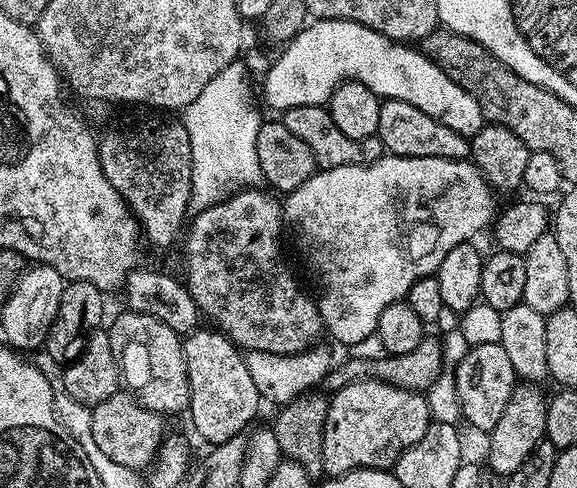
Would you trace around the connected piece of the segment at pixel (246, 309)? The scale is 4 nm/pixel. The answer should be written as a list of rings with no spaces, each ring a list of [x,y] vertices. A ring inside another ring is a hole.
[[[257,186],[240,189],[226,200],[212,204],[210,208],[200,209],[192,217],[187,235],[184,237],[186,240],[183,283],[191,298],[195,298],[202,313],[208,319],[210,316],[214,320],[212,323],[238,348],[265,351],[279,356],[295,355],[307,351],[321,340],[321,312],[317,309],[316,299],[301,289],[300,282],[293,277],[293,272],[281,253],[282,201],[272,191],[260,192],[261,190]]]

